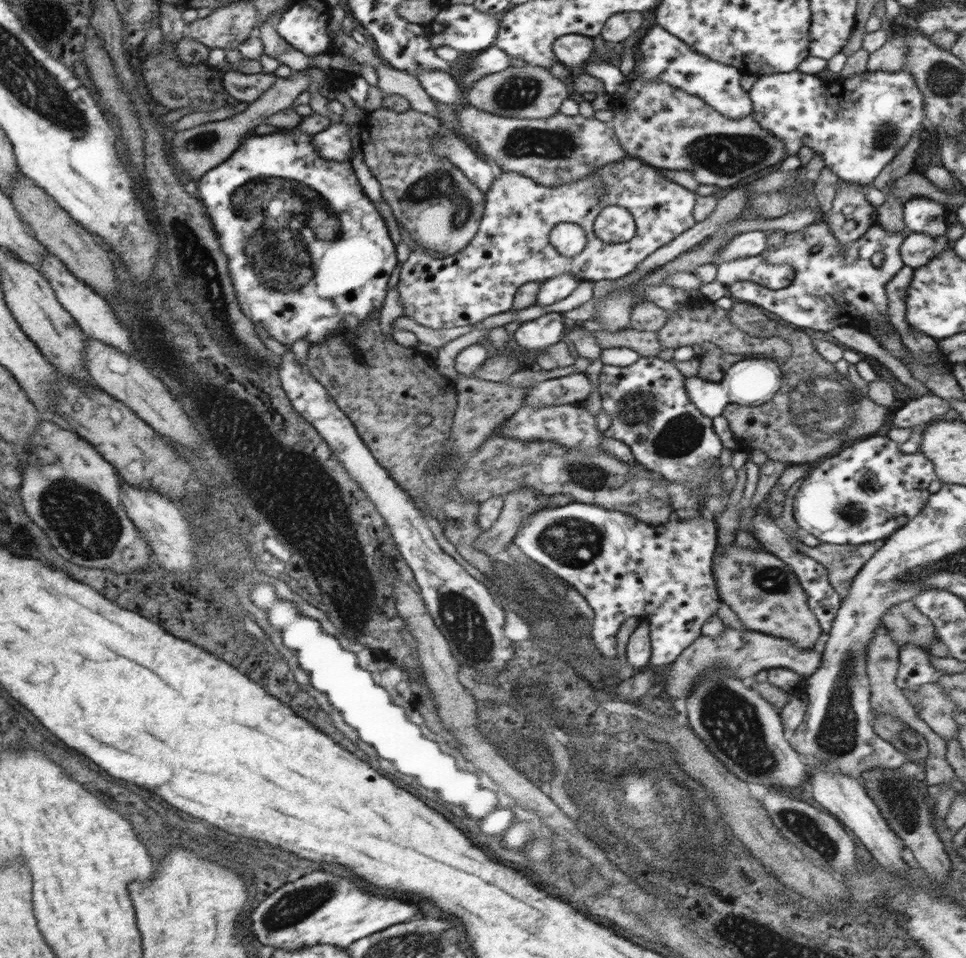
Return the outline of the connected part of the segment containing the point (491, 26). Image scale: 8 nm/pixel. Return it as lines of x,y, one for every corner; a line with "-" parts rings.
448,4
435,17
434,20
425,27
425,34
428,37
430,46
434,49
440,46
450,46
460,52
460,54
476,54
494,46
499,31
499,22
504,11
496,14
484,14
468,4

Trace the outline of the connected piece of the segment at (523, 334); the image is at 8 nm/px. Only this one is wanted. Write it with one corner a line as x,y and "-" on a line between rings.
550,312
531,322
522,323
515,331
514,338
522,348
540,352
561,340
566,324
561,314

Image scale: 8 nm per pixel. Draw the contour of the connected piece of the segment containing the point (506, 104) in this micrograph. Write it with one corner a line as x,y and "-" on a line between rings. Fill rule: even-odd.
516,63
500,72
477,80
466,92
466,103
480,110
505,117
547,119
559,112
570,92
563,81
545,68

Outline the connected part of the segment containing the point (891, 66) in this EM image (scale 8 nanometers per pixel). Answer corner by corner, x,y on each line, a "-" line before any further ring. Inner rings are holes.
898,34
892,36
878,50
869,53
867,70
896,72
903,68
907,57
906,39

